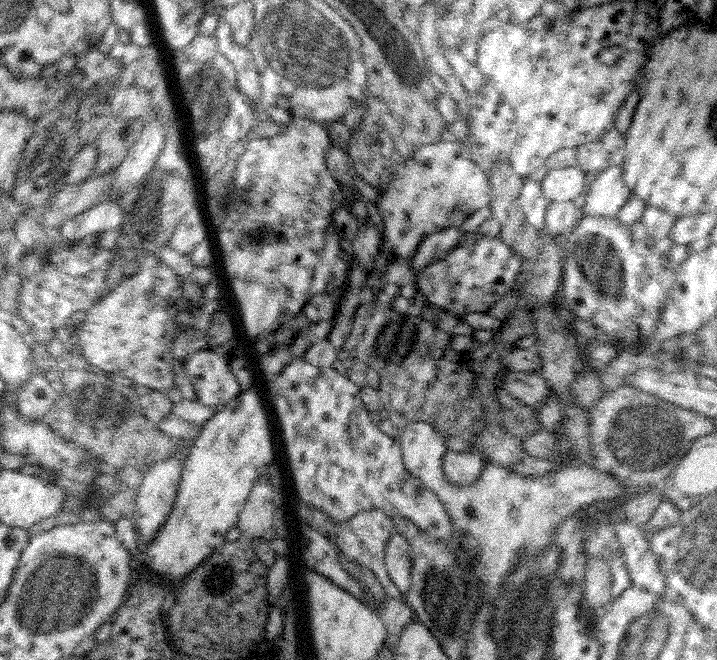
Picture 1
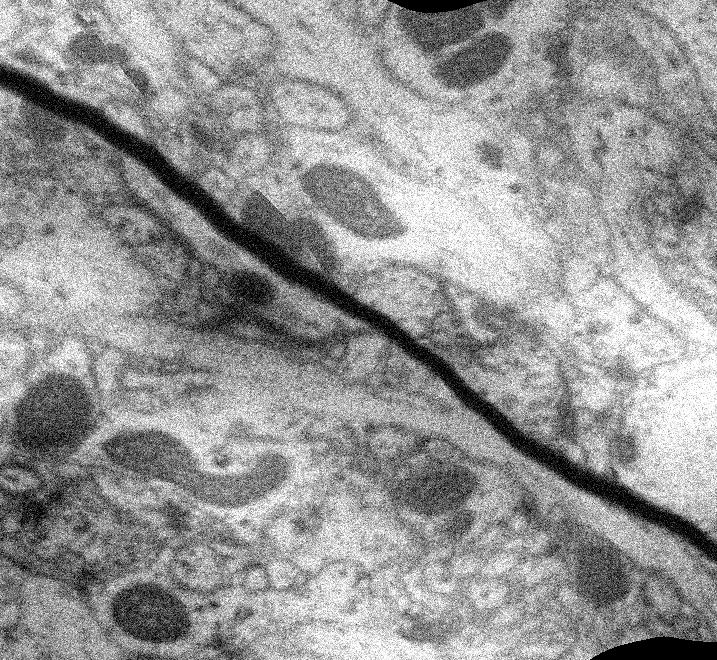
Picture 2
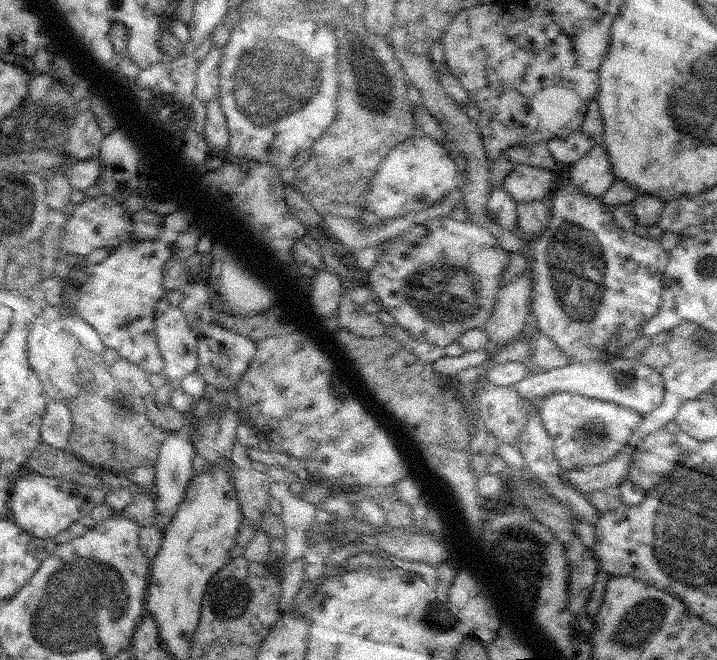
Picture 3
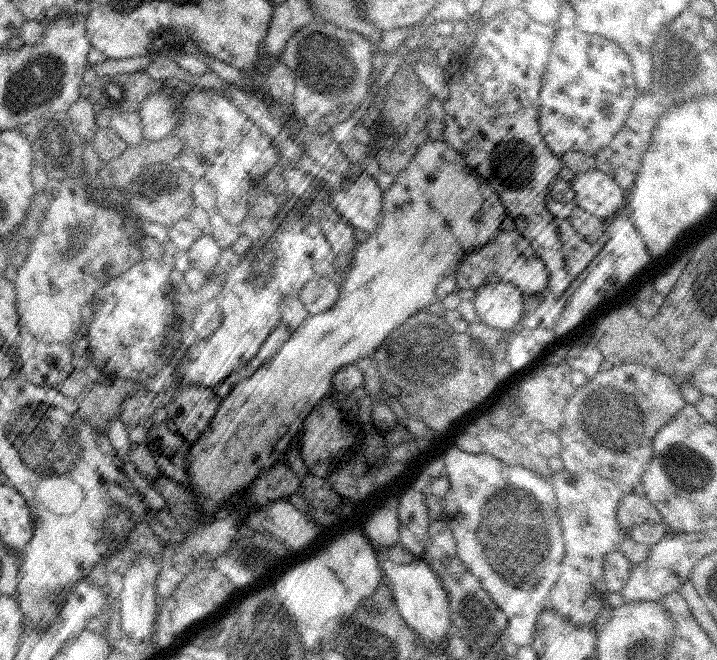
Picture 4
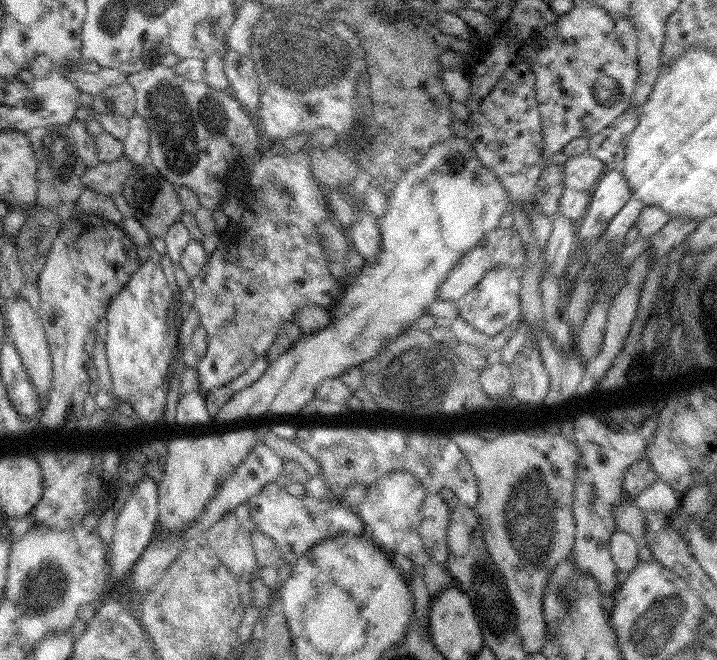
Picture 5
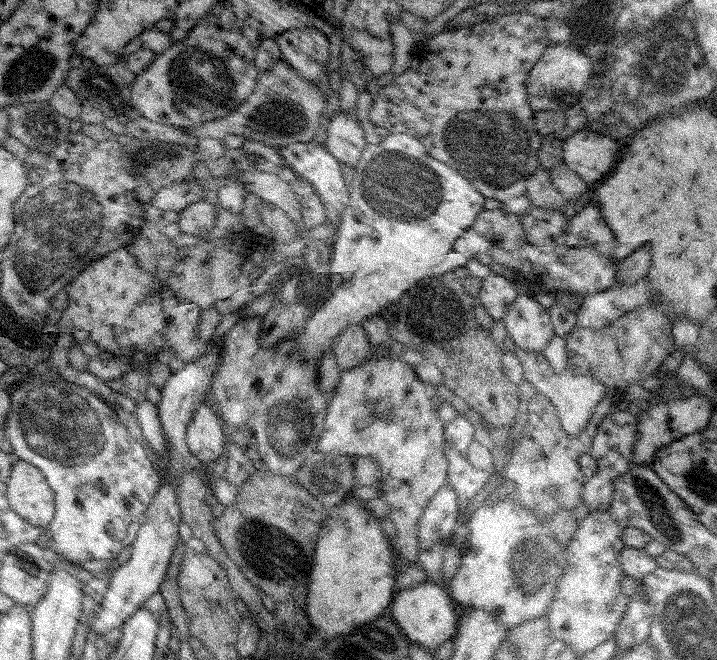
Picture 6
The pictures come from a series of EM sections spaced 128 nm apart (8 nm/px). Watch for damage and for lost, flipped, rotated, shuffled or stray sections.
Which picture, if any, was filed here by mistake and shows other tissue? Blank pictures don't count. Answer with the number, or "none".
2

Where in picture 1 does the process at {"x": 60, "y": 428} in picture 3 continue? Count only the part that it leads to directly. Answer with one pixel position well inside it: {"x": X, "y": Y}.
{"x": 34, "y": 397}

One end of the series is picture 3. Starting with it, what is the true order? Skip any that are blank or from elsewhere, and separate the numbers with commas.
3, 1, 5, 4, 6

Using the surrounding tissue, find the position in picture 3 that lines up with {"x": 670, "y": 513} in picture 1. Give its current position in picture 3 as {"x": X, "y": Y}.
{"x": 636, "y": 508}

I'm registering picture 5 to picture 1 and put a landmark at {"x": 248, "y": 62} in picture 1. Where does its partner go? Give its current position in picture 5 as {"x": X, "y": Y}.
{"x": 248, "y": 84}

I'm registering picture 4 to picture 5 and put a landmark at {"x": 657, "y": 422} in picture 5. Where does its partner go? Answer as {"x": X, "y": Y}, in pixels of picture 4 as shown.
{"x": 654, "y": 450}

